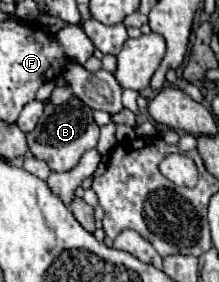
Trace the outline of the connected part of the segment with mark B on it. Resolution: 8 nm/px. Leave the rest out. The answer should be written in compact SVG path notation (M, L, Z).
M72 97L64 105L46 103L36 129L30 131L26 139L32 155L38 159L44 159L52 171L70 171L76 167L76 163L88 149L96 147L98 135L100 135L100 129L92 117L92 109L84 105L78 97Z

